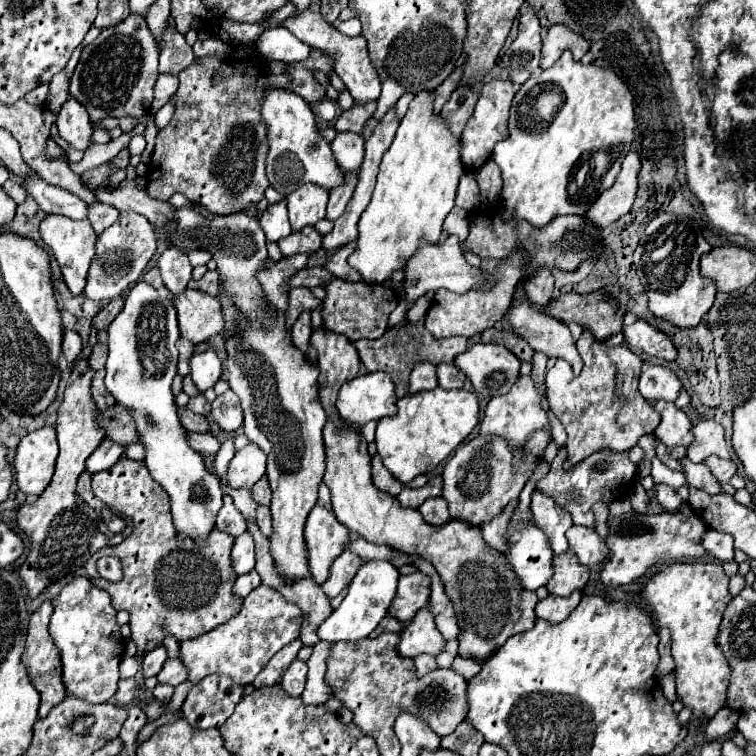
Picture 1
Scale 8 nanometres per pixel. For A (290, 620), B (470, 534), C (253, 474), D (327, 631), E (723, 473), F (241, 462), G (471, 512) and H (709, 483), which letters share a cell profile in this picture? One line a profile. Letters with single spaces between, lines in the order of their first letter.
A
B
C F
D
E
G
H

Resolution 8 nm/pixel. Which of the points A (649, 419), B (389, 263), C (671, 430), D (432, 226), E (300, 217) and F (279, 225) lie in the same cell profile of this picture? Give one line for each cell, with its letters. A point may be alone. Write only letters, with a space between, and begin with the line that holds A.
A
B D
C
E
F

